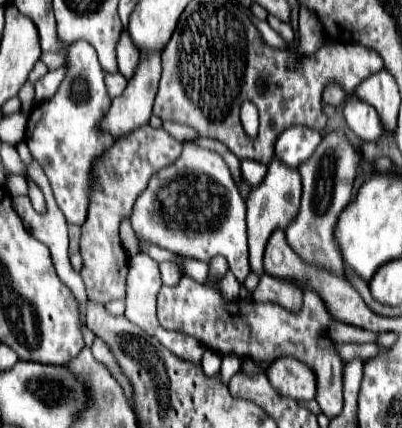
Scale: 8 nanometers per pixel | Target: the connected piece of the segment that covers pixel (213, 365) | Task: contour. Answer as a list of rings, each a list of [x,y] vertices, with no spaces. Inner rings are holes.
[[[205,351],[205,361],[203,361],[203,371],[207,377],[213,377],[219,373],[221,367],[221,359],[215,351]]]

